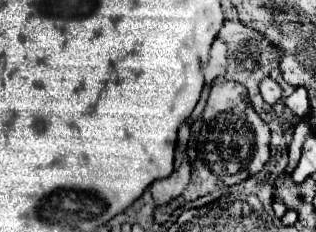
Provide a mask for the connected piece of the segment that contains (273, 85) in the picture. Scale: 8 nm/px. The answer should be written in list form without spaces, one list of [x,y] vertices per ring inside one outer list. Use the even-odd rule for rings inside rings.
[[[268,77],[268,79],[262,79],[260,81],[260,95],[264,97],[264,101],[268,105],[274,105],[276,101],[280,101],[282,89],[280,89],[280,85],[272,77]]]

